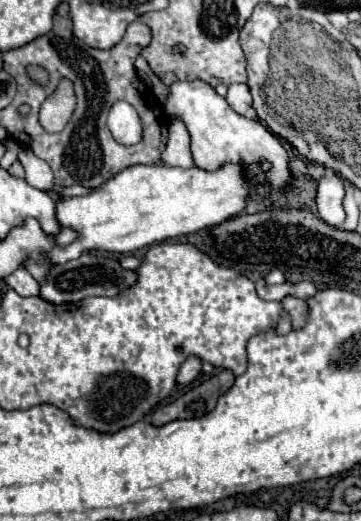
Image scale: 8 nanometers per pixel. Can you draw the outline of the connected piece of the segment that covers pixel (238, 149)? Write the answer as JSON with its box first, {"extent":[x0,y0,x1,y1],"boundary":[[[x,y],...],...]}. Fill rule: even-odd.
{"extent":[165,79,291,189],"boundary":[[[203,79],[171,83],[169,95],[165,101],[165,111],[171,119],[181,119],[185,123],[189,137],[191,137],[191,155],[197,167],[215,171],[223,163],[243,163],[247,169],[247,175],[253,181],[263,181],[263,171],[259,163],[267,159],[273,165],[271,171],[265,175],[271,187],[281,189],[289,185],[291,181],[291,171],[287,167],[289,155],[285,147],[279,143],[279,139],[259,121],[251,121],[235,113],[225,101],[225,97],[217,95],[217,91]]]}

